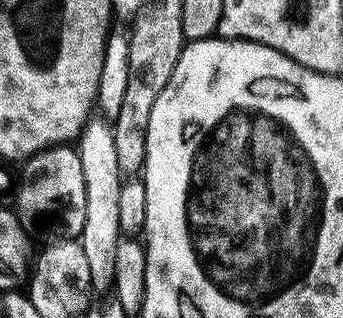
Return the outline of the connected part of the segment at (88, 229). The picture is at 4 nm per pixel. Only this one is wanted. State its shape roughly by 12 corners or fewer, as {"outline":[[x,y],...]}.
{"outline":[[90,120],[79,152],[87,223],[79,240],[99,294],[123,240],[112,128]]}

